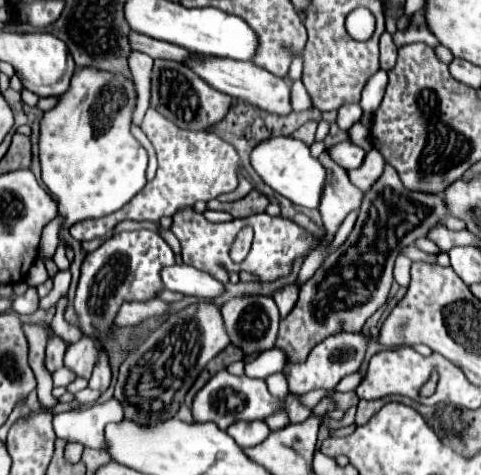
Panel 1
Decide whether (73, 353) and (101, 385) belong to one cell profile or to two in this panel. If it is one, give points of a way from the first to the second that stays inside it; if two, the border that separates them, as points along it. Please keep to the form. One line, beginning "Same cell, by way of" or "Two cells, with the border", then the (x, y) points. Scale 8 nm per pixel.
Two cells, with the border (89, 380), (91, 374), (93, 373), (94, 367), (96, 366), (96, 363), (99, 361), (99, 356), (101, 355), (101, 352), (103, 350)

